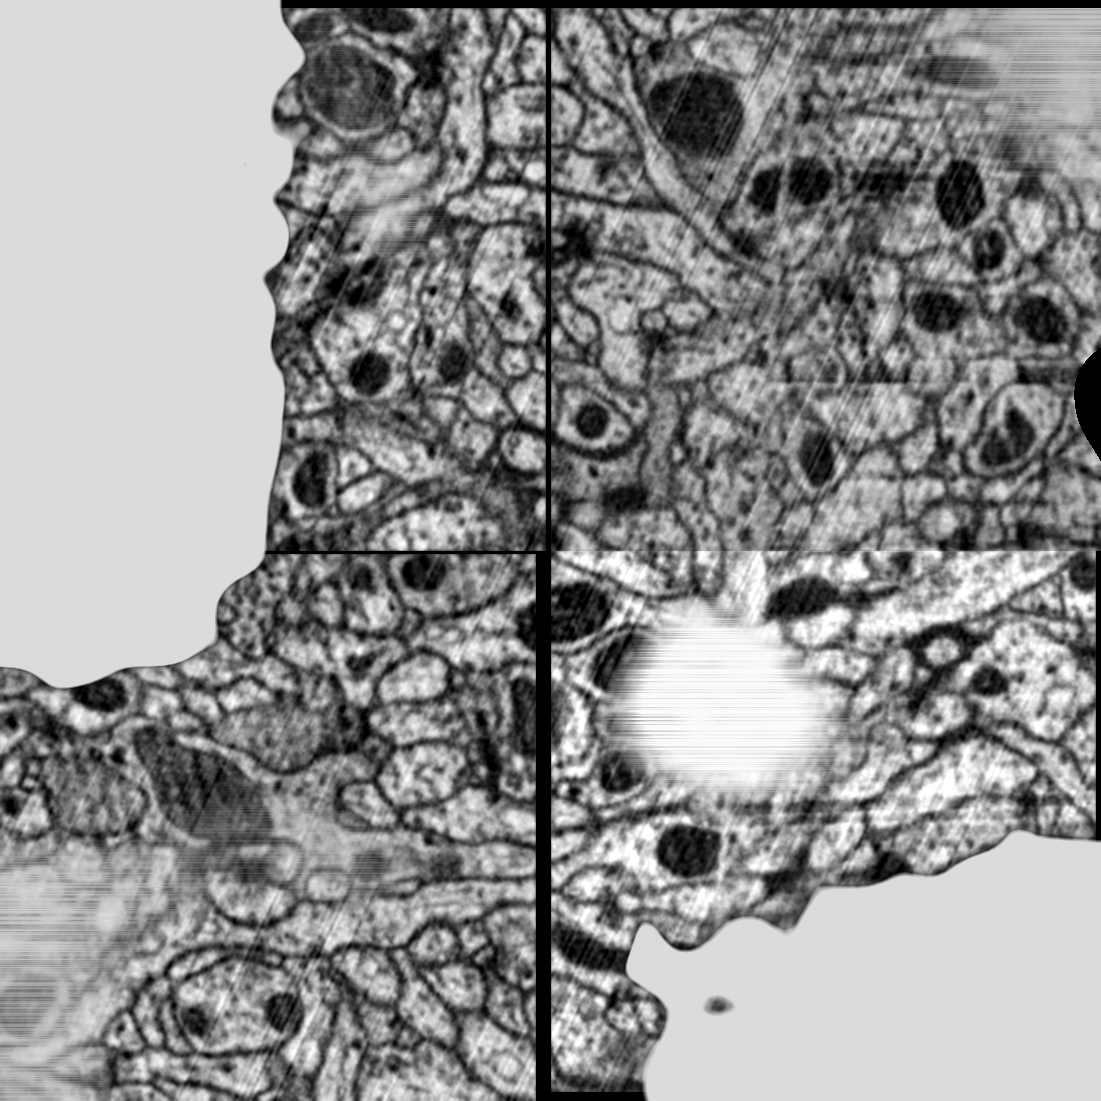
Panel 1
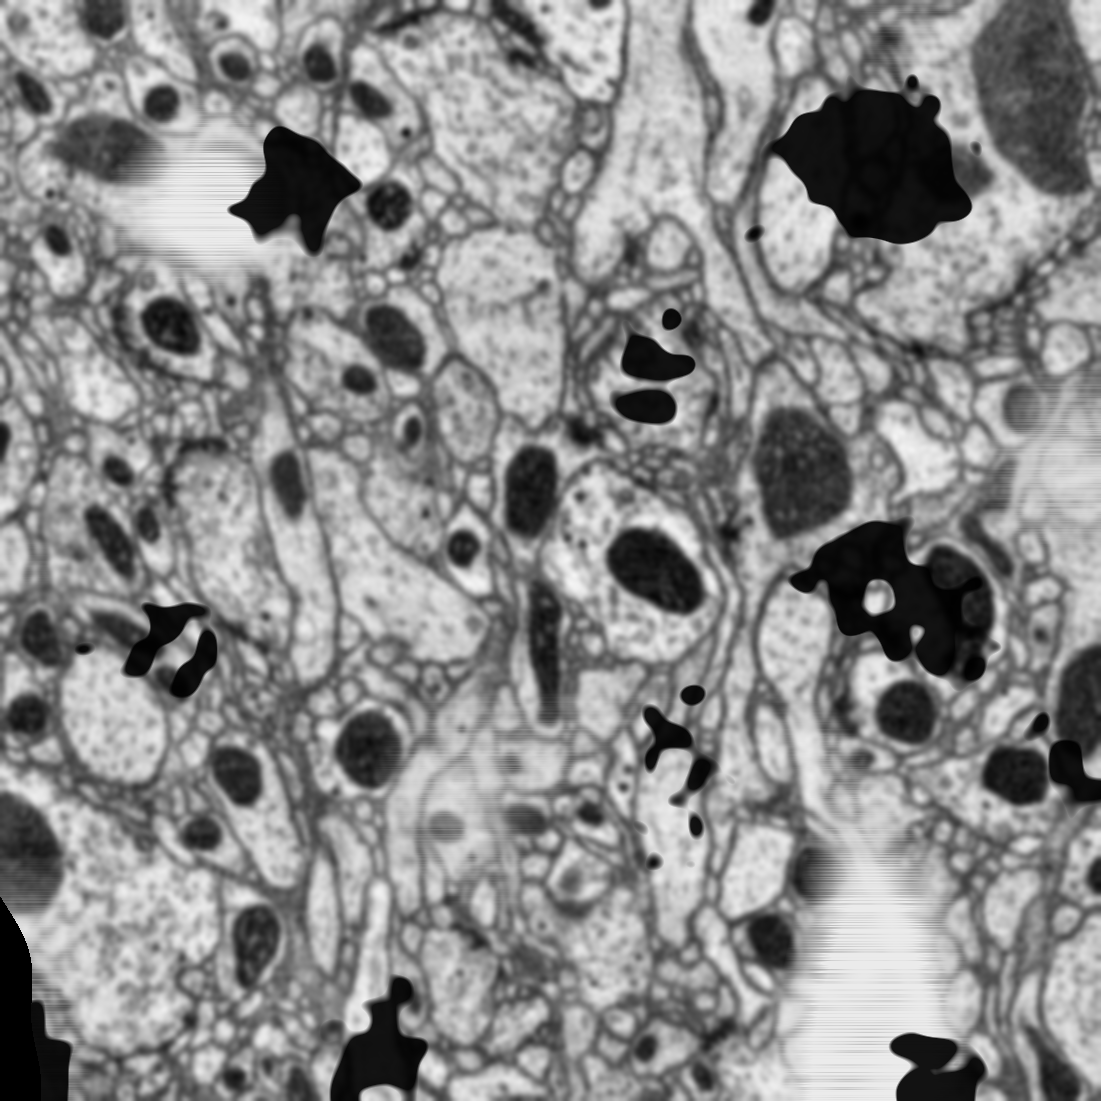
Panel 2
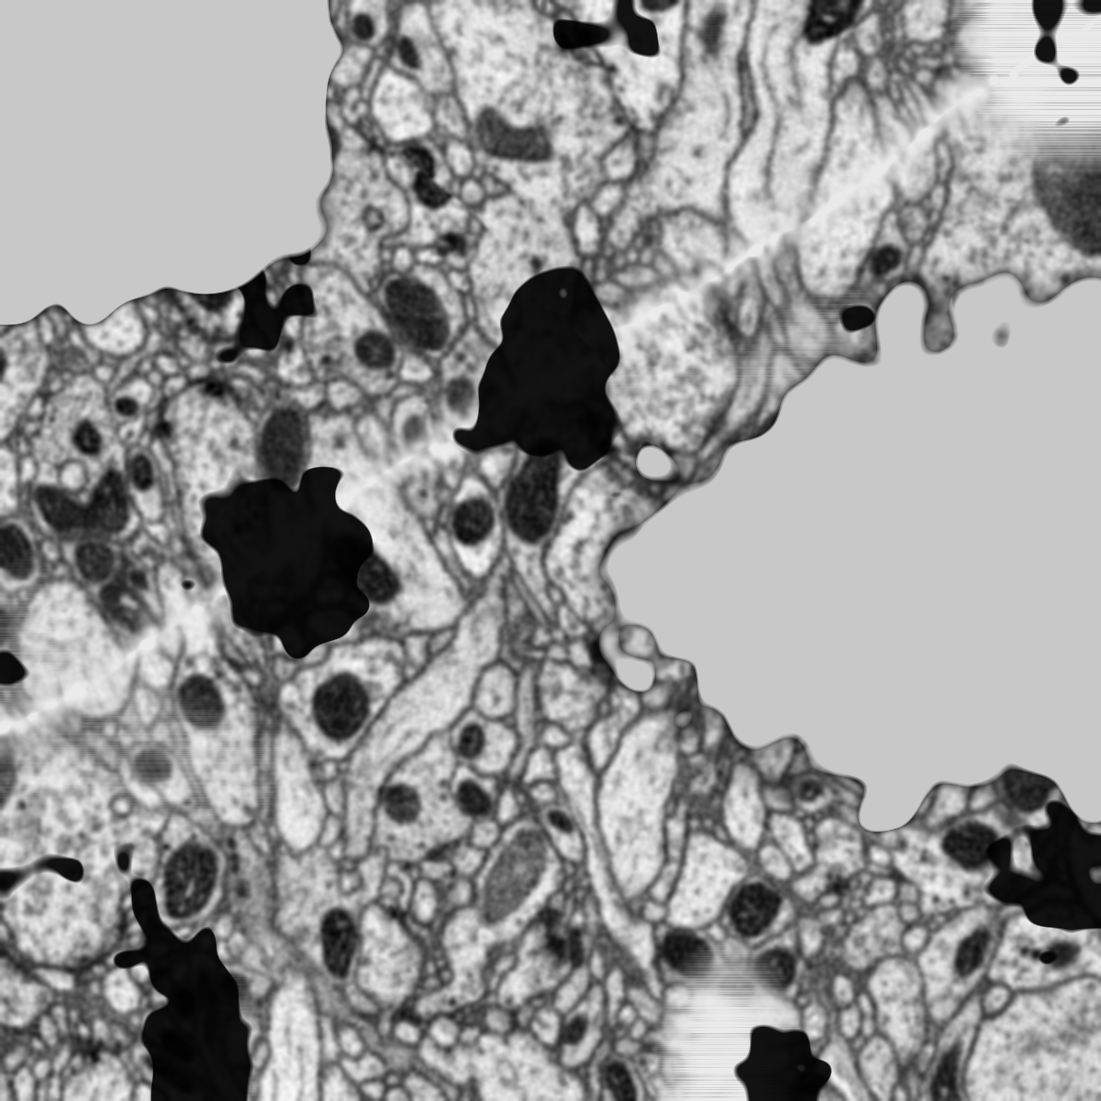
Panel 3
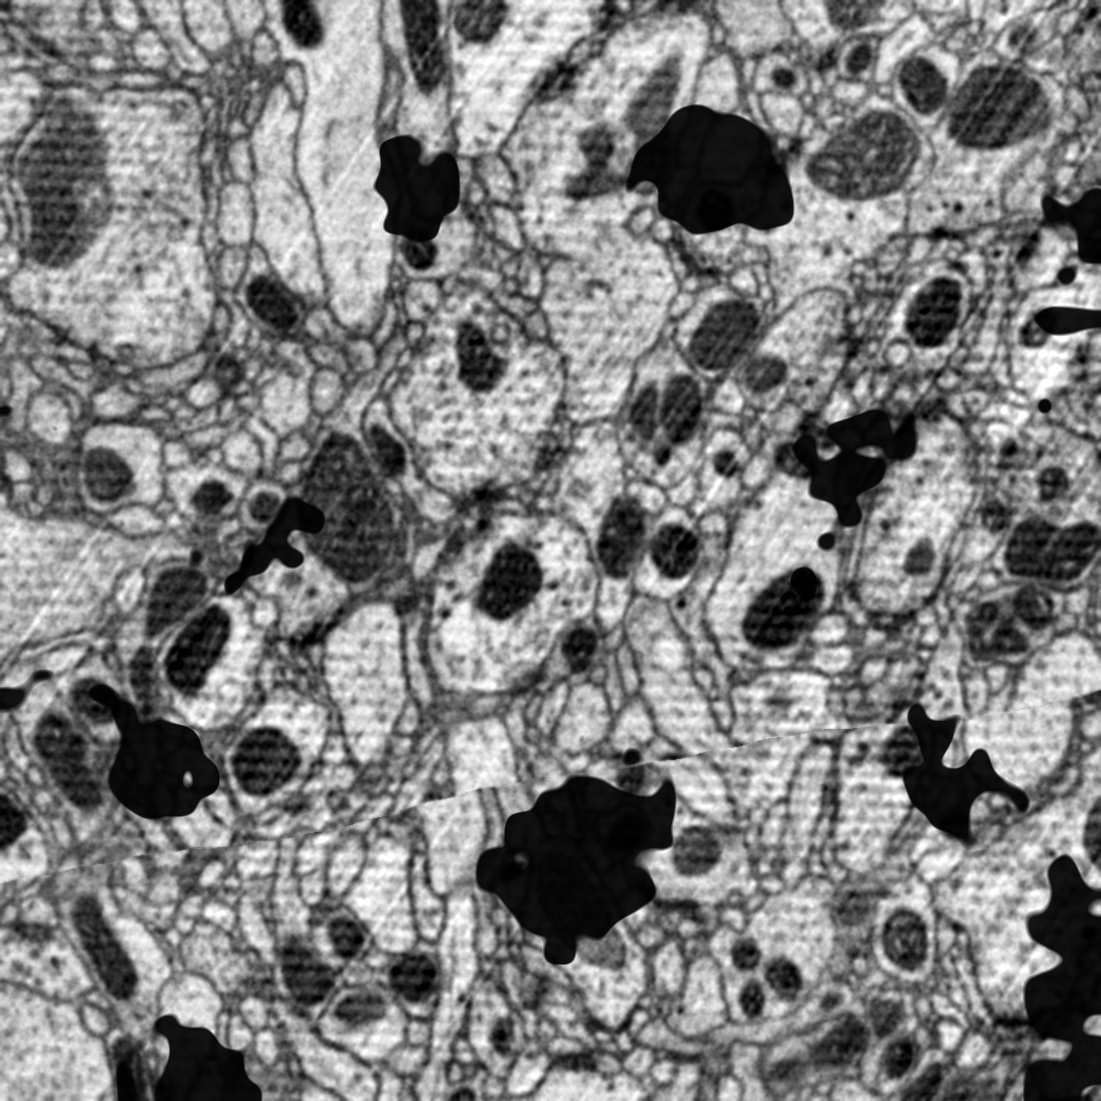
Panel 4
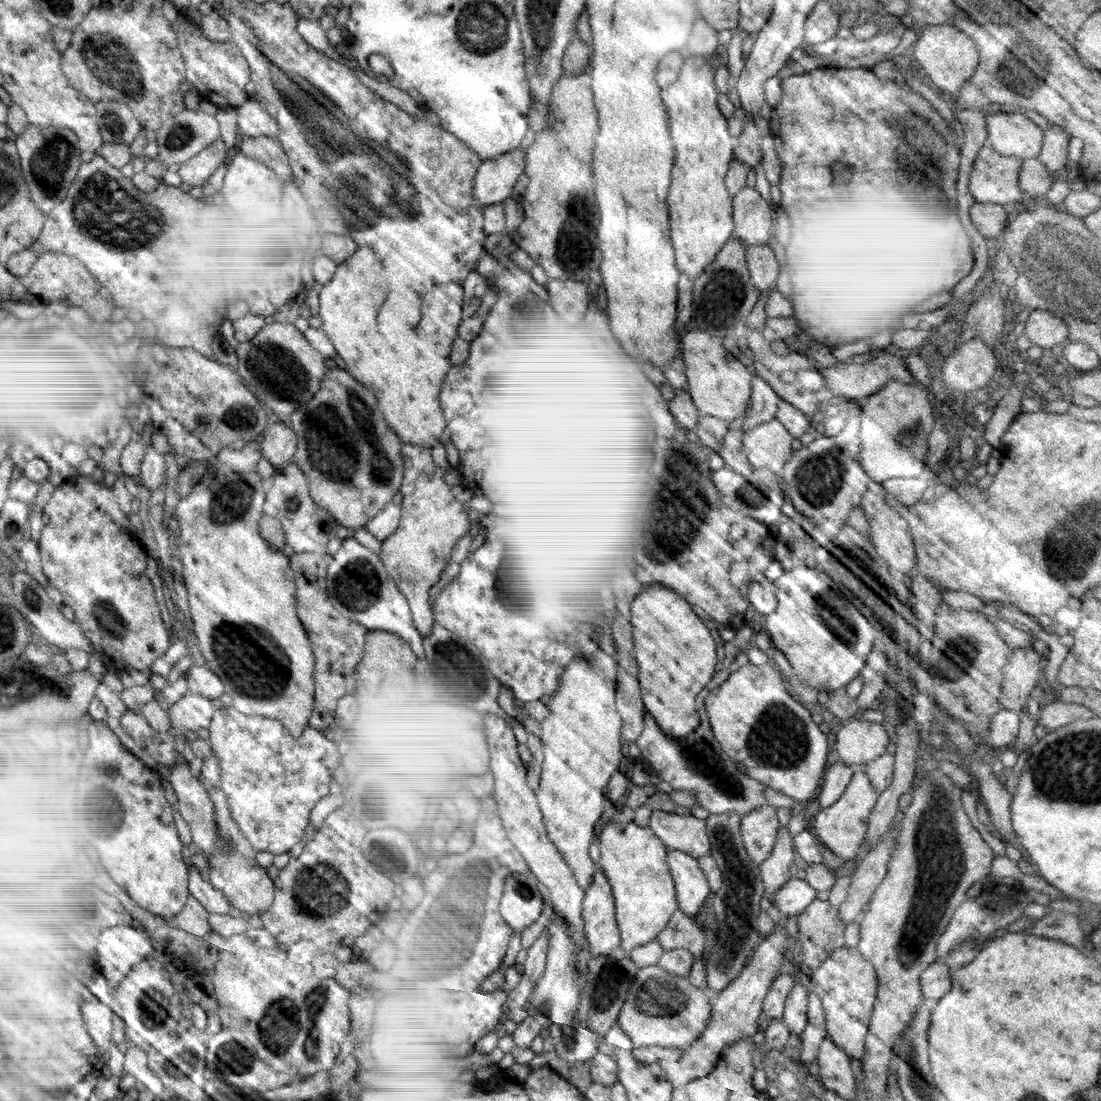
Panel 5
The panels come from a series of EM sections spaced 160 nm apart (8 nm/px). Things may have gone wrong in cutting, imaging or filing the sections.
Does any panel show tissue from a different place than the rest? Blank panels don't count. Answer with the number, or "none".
1

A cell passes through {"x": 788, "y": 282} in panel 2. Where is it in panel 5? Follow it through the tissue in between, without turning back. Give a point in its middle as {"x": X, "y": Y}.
{"x": 700, "y": 209}

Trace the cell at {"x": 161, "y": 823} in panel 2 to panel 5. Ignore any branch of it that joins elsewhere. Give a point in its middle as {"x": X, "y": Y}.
{"x": 120, "y": 948}

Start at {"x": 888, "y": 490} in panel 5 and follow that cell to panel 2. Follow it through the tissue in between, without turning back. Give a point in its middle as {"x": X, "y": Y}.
{"x": 977, "y": 449}

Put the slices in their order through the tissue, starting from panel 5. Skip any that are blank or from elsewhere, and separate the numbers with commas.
5, 4, 3, 2

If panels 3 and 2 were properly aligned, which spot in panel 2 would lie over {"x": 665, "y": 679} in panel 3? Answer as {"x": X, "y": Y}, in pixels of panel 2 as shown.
{"x": 687, "y": 667}

